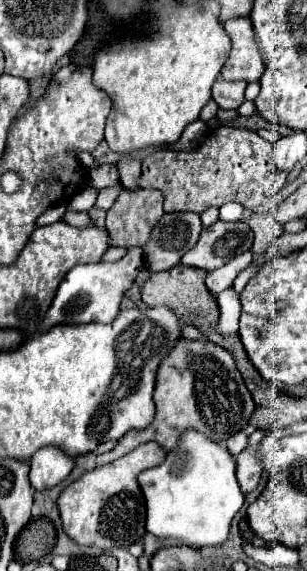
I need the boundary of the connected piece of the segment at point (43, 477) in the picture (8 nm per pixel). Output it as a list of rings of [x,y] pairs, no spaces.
[[[43,447],[43,451],[35,451],[31,457],[31,487],[37,491],[45,491],[61,483],[73,469],[73,459],[63,455],[63,451],[55,451],[55,447]]]

